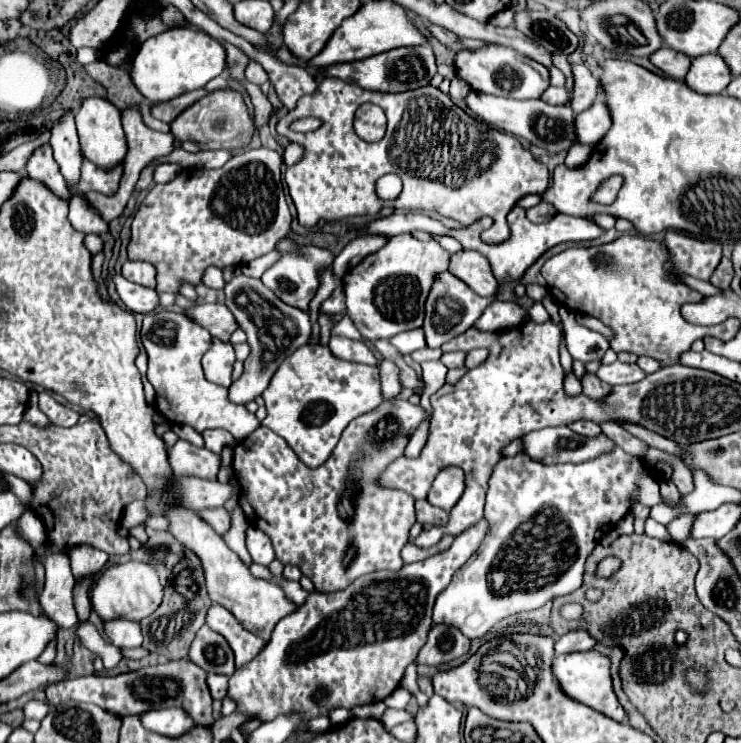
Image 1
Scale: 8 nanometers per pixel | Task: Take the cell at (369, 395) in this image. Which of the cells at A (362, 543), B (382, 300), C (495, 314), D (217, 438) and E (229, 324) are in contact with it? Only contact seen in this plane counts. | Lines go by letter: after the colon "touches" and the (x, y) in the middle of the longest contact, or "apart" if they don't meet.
A: touches (331, 451)
B: apart
C: apart
D: apart
E: apart

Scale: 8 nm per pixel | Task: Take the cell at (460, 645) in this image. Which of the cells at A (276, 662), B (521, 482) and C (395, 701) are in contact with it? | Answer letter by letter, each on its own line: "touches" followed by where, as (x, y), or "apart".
A: touches (424, 642)
B: touches (456, 627)
C: apart

